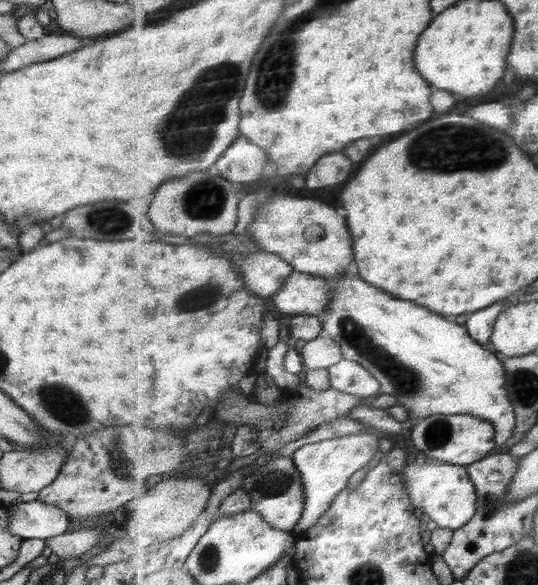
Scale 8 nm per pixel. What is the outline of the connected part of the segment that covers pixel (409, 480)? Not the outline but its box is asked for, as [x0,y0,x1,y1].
[404,458,478,530]

